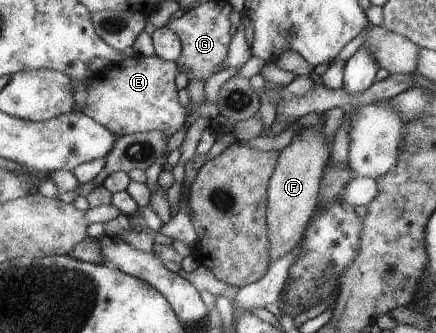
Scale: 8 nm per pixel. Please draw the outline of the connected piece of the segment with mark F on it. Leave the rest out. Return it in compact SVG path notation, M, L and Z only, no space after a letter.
M303 127L299 136L293 137L282 150L278 151L278 165L270 175L267 186L267 237L270 241L270 261L275 261L297 247L302 239L306 223L318 205L318 191L321 177L330 157L328 145L323 141L323 134L312 133Z

